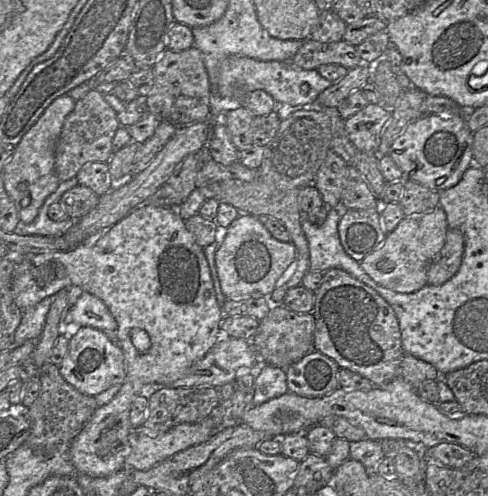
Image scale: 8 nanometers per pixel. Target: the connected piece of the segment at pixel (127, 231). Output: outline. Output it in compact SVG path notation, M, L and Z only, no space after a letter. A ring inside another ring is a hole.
M138 205L123 219L113 225L109 232L101 237L93 247L78 245L69 251L56 251L24 257L25 259L21 263L15 265L11 280L14 302L22 312L35 306L43 299L54 296L65 287L78 286L83 292L90 293L102 300L117 322L117 343L125 358L126 379L115 397L109 403L98 407L95 410L89 421L70 443L71 462L79 473L94 478L109 476L125 467L125 460L130 453L129 435L132 431L132 426L129 420L129 413L135 398L139 395L149 398L155 391L162 388L169 388L167 385L170 385L174 381L185 376L191 366L202 359L222 337L220 323L224 317L224 313L216 298L216 292L214 290L209 265L204 255L203 248L196 243L193 235L186 228L185 221L177 213L176 208L157 207L154 205Z

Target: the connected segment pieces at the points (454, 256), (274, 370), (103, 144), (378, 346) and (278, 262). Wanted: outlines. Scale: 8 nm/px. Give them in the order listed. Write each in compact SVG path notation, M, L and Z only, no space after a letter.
M447 228L443 247L427 269L427 284L438 286L458 271L464 252L464 236L459 229Z
M266 364L254 372L252 406L261 405L288 392L286 370Z
M95 89L76 102L66 117L55 149L55 172L60 182L75 178L87 163L108 163L113 155L112 141L120 123L118 113Z
M331 268L323 272L321 284L314 293L314 350L334 360L340 368L349 369L367 378L374 386L384 386L400 376L404 350L399 323L391 306L374 289L342 269Z
M241 214L227 228L225 238L215 253L215 265L221 291L226 299L240 301L270 295L276 287L283 284L296 268L296 248L291 242L275 239L259 218Z

